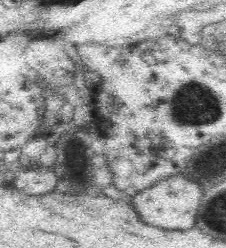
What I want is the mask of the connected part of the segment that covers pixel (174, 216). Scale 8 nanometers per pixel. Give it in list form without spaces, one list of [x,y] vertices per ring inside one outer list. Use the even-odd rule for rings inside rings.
[[[178,174],[167,177],[152,187],[134,194],[127,201],[130,209],[134,209],[136,219],[140,219],[145,225],[156,225],[160,229],[170,229],[170,231],[188,231],[196,223],[200,197],[202,197],[206,186],[201,182]]]

